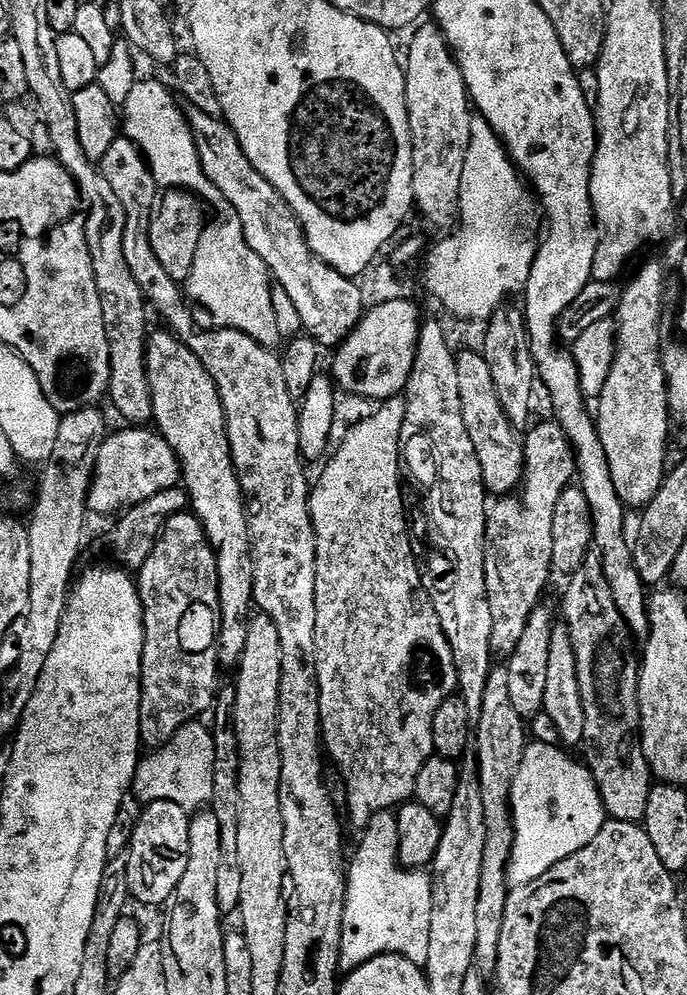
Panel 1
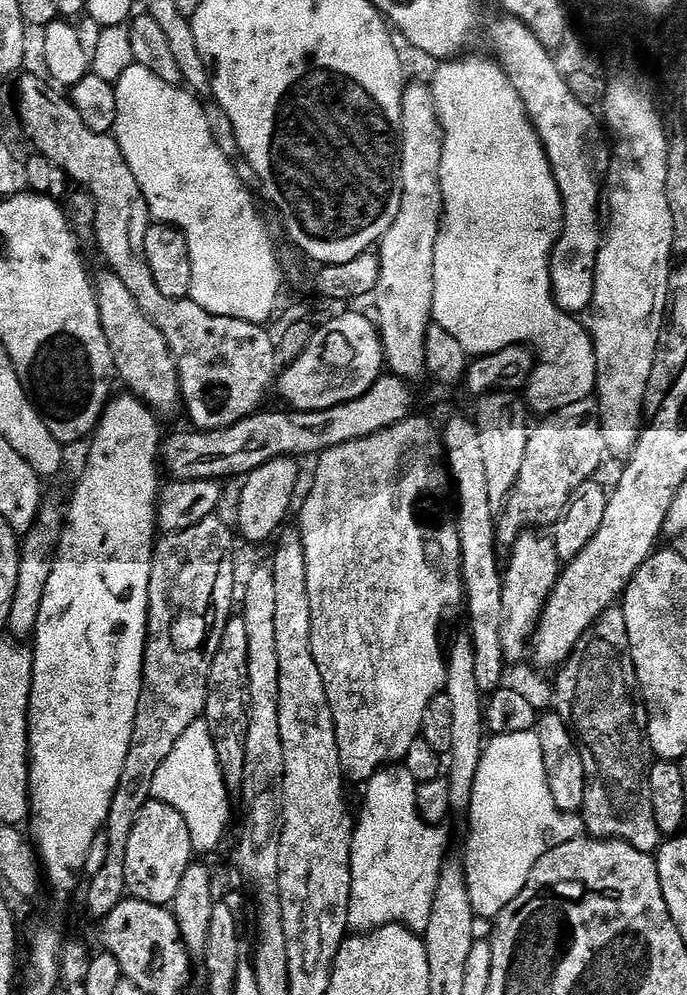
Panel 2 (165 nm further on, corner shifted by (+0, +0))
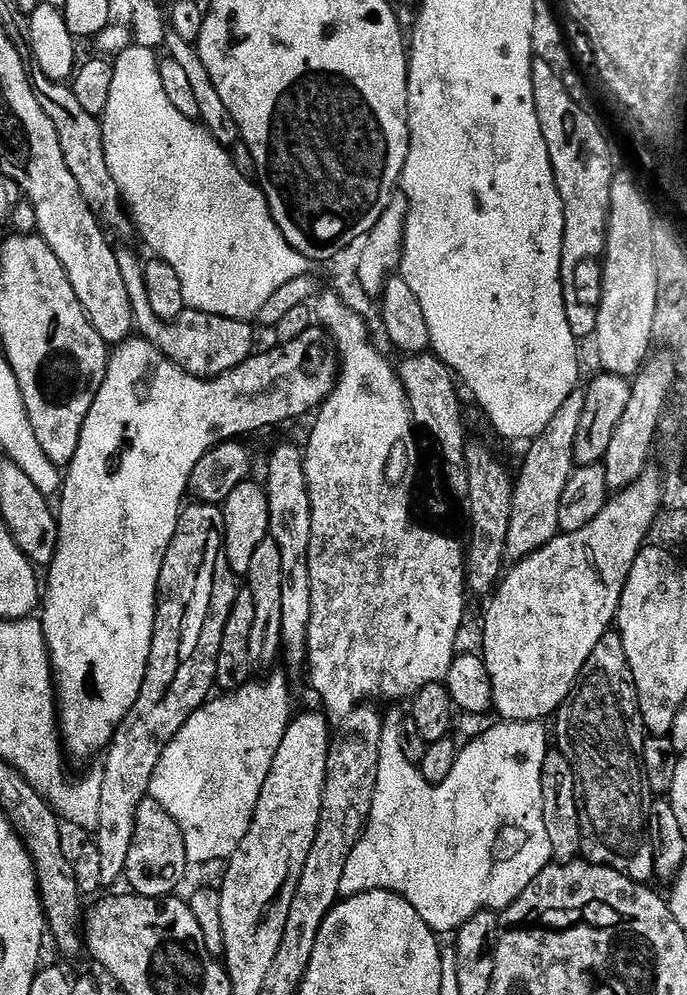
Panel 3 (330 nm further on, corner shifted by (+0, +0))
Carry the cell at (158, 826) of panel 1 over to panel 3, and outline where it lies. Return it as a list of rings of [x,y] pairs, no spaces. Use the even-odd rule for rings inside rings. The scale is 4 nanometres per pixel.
[[[146,799],[138,806],[138,818],[134,826],[134,842],[130,846],[130,858],[126,858],[124,876],[133,893],[137,896],[149,896],[151,900],[168,898],[180,884],[180,879],[190,871],[188,855],[182,834],[178,826],[158,806],[154,799]]]

